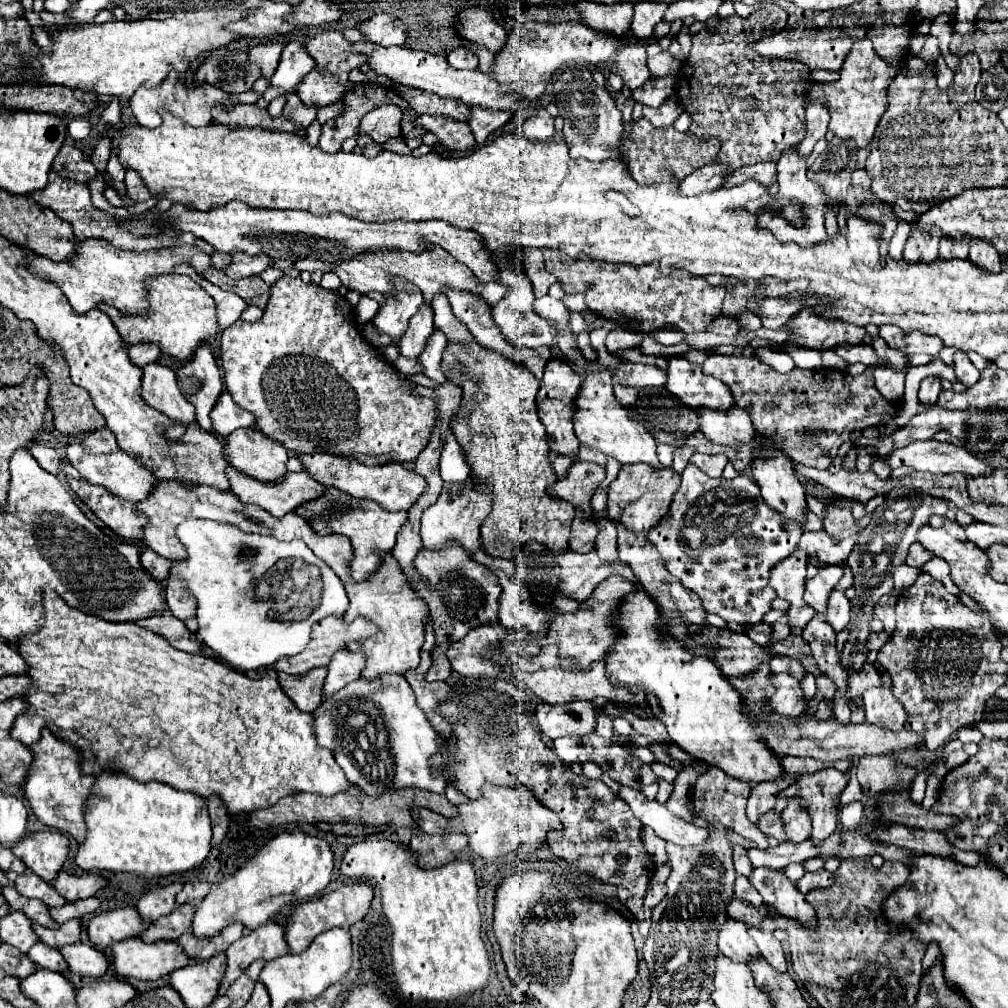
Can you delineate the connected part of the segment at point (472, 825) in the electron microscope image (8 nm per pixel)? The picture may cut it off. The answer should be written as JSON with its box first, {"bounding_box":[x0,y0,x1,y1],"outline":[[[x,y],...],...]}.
{"bounding_box":[414,785,562,863],"outline":[[[490,785],[484,789],[482,793],[484,797],[480,799],[474,799],[470,803],[464,803],[464,805],[458,805],[458,817],[454,819],[446,819],[434,811],[428,811],[428,809],[416,809],[414,811],[414,817],[416,817],[416,823],[418,827],[424,831],[424,833],[466,833],[470,835],[470,849],[474,853],[474,857],[480,857],[480,859],[486,859],[486,863],[496,863],[498,859],[506,859],[510,855],[514,857],[526,857],[526,855],[534,855],[536,851],[542,851],[546,849],[546,837],[550,831],[560,831],[562,829],[562,823],[560,819],[556,817],[556,813],[548,811],[524,785],[520,787],[496,787],[496,785]]]}

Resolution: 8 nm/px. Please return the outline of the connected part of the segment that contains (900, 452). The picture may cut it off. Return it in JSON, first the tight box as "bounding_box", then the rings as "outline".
{"bounding_box":[884,439,992,475],"outline":[[[936,439],[914,441],[908,447],[892,451],[884,457],[884,463],[892,469],[910,465],[916,471],[928,473],[964,473],[964,475],[988,475],[992,467],[978,459],[966,447],[958,447],[952,443],[940,443]]]}

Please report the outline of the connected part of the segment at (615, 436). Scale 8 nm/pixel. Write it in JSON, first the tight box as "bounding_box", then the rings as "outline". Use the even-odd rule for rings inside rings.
{"bounding_box":[572,371,662,469],"outline":[[[608,371],[588,373],[584,377],[584,385],[576,399],[576,407],[578,409],[572,417],[574,431],[576,431],[576,437],[580,439],[580,443],[584,443],[588,449],[598,449],[604,455],[616,459],[620,465],[646,463],[654,469],[662,469],[662,463],[656,457],[654,437],[644,429],[642,423],[630,421],[626,409],[618,403],[618,399],[612,393],[612,379],[610,379]]]}

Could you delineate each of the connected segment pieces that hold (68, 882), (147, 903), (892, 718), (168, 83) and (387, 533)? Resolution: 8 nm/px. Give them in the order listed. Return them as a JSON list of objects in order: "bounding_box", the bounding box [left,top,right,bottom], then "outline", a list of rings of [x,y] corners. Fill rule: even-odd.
[{"bounding_box":[52,871,106,901],"outline":[[[60,871],[52,885],[54,885],[54,889],[56,889],[66,901],[78,901],[78,899],[92,897],[98,889],[102,889],[102,887],[106,885],[106,879],[102,879],[100,875],[74,877],[74,875],[68,875],[66,871]]]},{"bounding_box":[136,883,182,923],"outline":[[[172,883],[146,893],[136,905],[142,921],[156,923],[160,917],[172,913],[176,909],[176,895],[180,893],[180,889],[182,889],[180,883]]]},{"bounding_box":[864,687,906,731],"outline":[[[872,687],[864,691],[864,711],[866,711],[866,721],[890,731],[900,731],[904,729],[906,723],[906,711],[904,707],[894,699],[892,689],[888,687]]]},{"bounding_box":[130,71,260,129],"outline":[[[172,71],[160,87],[154,87],[154,89],[144,89],[144,91],[136,91],[130,99],[130,109],[136,117],[136,121],[146,127],[146,129],[156,129],[162,125],[162,117],[160,117],[160,109],[166,109],[170,111],[172,115],[184,119],[188,125],[192,127],[204,127],[204,125],[210,125],[214,119],[212,119],[212,109],[214,105],[222,103],[222,105],[238,105],[238,103],[256,103],[256,99],[260,95],[256,95],[254,91],[246,91],[246,93],[238,93],[238,95],[228,95],[224,93],[222,89],[216,89],[212,85],[196,85],[192,87],[190,83],[194,81],[194,77],[190,77],[188,81],[178,81],[176,73]]]},{"bounding_box":[296,487,408,581],"outline":[[[328,487],[326,493],[314,501],[304,503],[300,509],[296,509],[300,517],[304,517],[314,533],[326,535],[326,533],[338,533],[350,539],[354,547],[354,557],[350,561],[350,571],[354,581],[366,581],[372,573],[376,573],[382,565],[382,555],[390,553],[396,545],[396,535],[404,527],[408,513],[406,511],[386,511],[380,505],[376,505],[370,499],[356,499],[340,489]]]}]

